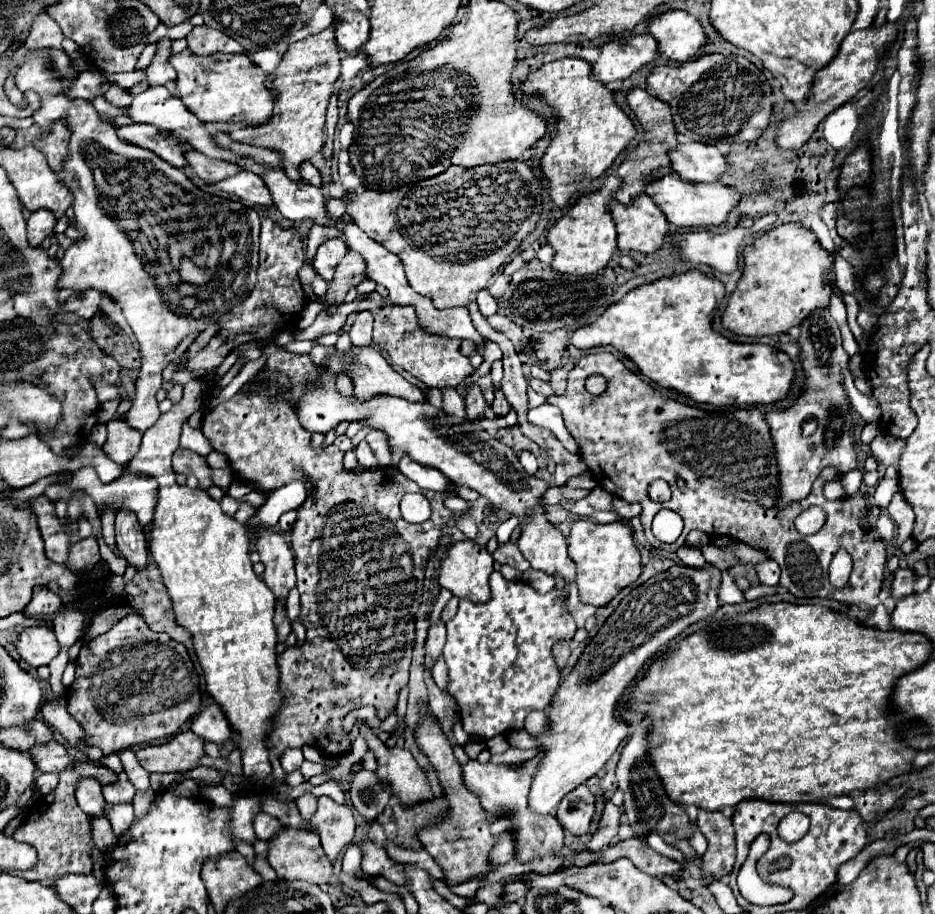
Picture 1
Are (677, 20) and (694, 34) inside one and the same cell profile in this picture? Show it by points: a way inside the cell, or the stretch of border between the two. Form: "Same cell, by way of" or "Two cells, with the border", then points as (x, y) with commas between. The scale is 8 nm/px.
Same cell, by way of (681, 34)

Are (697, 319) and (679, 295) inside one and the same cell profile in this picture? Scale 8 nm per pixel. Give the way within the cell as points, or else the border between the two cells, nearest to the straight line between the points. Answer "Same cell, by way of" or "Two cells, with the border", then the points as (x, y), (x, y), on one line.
Same cell, by way of (687, 307)

